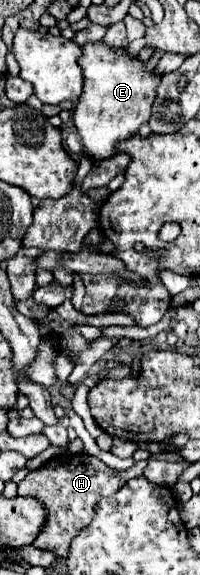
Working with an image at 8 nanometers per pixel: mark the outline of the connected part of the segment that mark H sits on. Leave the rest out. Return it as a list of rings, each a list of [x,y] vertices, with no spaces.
[[[65,452],[65,454],[49,460],[47,464],[43,464],[39,470],[29,472],[19,482],[17,494],[33,496],[33,498],[41,500],[47,508],[47,524],[41,530],[41,534],[37,536],[37,540],[33,542],[33,546],[37,546],[41,550],[53,550],[57,556],[67,558],[73,538],[81,532],[81,528],[85,528],[91,522],[97,502],[105,496],[115,494],[121,486],[125,486],[127,480],[141,476],[145,466],[147,466],[147,462],[135,462],[129,470],[119,472],[119,470],[105,466],[99,458],[93,458],[89,454]]]

